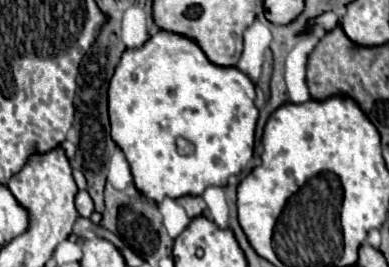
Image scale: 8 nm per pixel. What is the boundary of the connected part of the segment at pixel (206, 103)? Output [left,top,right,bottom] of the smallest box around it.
[109,30,257,204]

